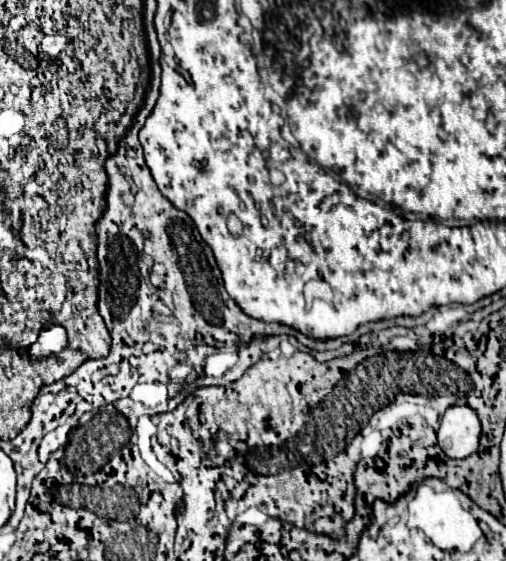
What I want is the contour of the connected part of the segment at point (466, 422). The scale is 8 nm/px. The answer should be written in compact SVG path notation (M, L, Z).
M450 406L438 426L438 446L450 458L468 458L478 450L480 420L468 406Z

